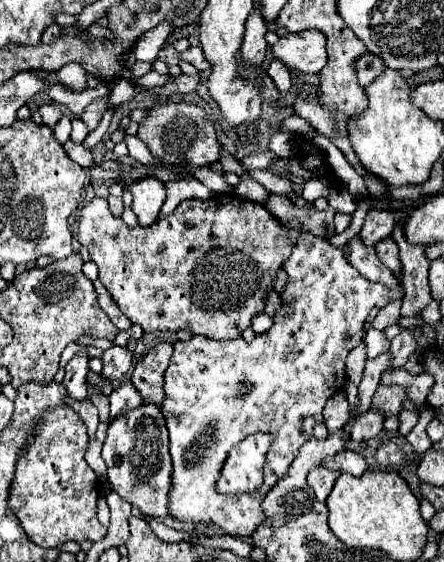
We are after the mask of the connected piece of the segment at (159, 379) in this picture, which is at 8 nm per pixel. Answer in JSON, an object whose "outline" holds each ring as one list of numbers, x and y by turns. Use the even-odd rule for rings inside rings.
{"outline":[[158,344,152,352,148,352,144,358,138,360,132,382,142,394,144,402,160,404,160,398,164,396,162,384,164,384,164,370,168,368,172,356,172,344]]}

